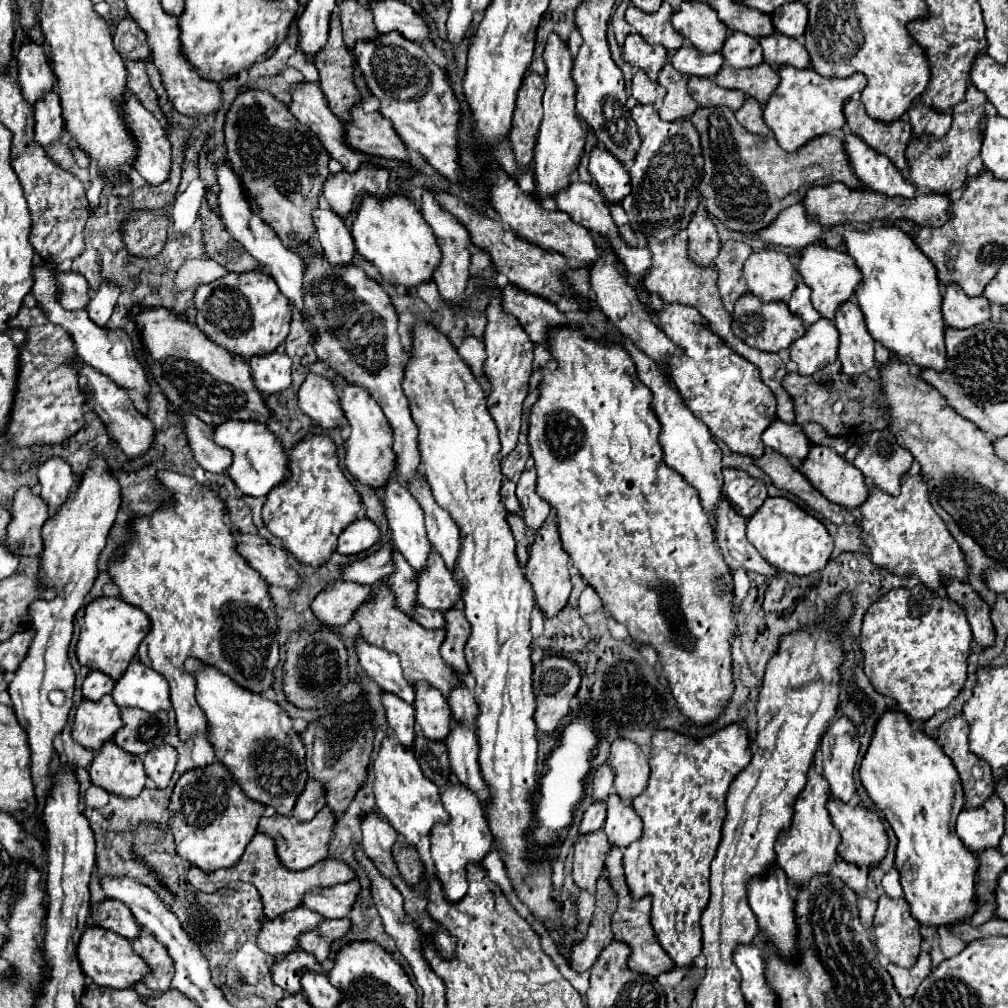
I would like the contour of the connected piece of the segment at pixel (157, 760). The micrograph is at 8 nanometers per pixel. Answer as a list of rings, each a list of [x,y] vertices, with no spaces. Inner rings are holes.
[[[172,745],[154,747],[144,757],[144,769],[146,775],[156,783],[156,789],[166,789],[170,783],[170,777],[176,767],[176,749]]]

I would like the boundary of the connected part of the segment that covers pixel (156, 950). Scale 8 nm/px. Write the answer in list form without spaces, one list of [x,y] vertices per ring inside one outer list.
[[[142,929],[142,935],[134,941],[134,951],[140,953],[150,967],[150,973],[144,975],[142,983],[152,991],[168,991],[174,977],[174,965],[166,947],[158,943],[148,929]]]

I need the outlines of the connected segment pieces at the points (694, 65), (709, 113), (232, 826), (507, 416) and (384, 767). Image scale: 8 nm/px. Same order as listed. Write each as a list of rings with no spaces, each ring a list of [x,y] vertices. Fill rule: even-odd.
[[[680,47],[672,55],[672,67],[684,75],[696,75],[696,77],[710,77],[716,75],[722,67],[724,59],[720,53],[704,55],[696,51],[694,47]]]
[[[716,107],[716,109],[696,109],[694,115],[690,117],[690,121],[694,123],[694,127],[700,133],[702,139],[702,153],[704,153],[704,179],[700,183],[700,191],[706,199],[706,209],[718,219],[722,221],[728,229],[734,231],[742,231],[742,233],[754,233],[766,225],[772,223],[772,219],[776,219],[776,215],[798,203],[802,197],[800,191],[802,187],[812,187],[818,183],[834,183],[834,181],[842,181],[844,185],[852,187],[852,189],[860,189],[862,183],[856,177],[856,173],[852,171],[848,157],[844,153],[844,147],[840,145],[840,133],[824,133],[820,137],[810,139],[806,145],[802,145],[800,149],[786,153],[784,149],[778,147],[774,137],[760,137],[754,135],[750,131],[746,131],[734,117],[734,111],[728,107]]]
[[[216,761],[206,767],[190,769],[178,779],[170,799],[170,831],[176,839],[176,853],[202,871],[232,867],[256,835],[264,809],[262,803],[242,793],[240,785],[222,763]]]
[[[494,295],[490,299],[486,317],[488,317],[488,325],[484,333],[484,343],[486,343],[488,357],[484,361],[484,377],[488,379],[488,385],[490,385],[488,411],[500,431],[502,455],[508,455],[518,443],[518,433],[520,433],[520,423],[522,423],[522,401],[528,393],[528,381],[532,375],[534,343],[530,341],[528,333],[522,329],[516,317],[512,315],[504,317],[502,307],[500,307],[500,295]]]
[[[384,741],[380,745],[378,757],[372,763],[372,769],[374,769],[374,797],[376,797],[378,813],[386,817],[390,825],[408,839],[410,845],[416,845],[420,835],[428,835],[436,821],[448,819],[440,803],[438,787],[422,775],[420,765],[416,763],[408,747],[400,743]]]

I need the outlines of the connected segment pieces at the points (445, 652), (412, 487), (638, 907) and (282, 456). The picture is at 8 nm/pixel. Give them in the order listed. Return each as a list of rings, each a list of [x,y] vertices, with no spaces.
[[[460,607],[448,609],[444,613],[444,619],[446,619],[446,627],[444,627],[446,637],[440,647],[440,655],[446,661],[446,665],[450,665],[460,675],[466,675],[468,667],[464,661],[464,645],[470,635],[470,625],[468,625],[464,611]]]
[[[412,481],[408,483],[408,491],[418,499],[420,507],[426,515],[426,531],[428,539],[434,545],[434,549],[442,555],[446,567],[454,571],[454,563],[460,553],[460,533],[452,517],[434,501],[430,487],[426,481]]]
[[[612,849],[606,857],[606,869],[608,869],[608,881],[610,885],[614,887],[616,895],[618,895],[618,907],[612,915],[612,933],[616,939],[624,939],[624,943],[630,945],[632,949],[632,955],[628,959],[628,967],[636,973],[642,973],[642,975],[650,975],[650,977],[658,977],[670,969],[674,969],[674,963],[672,959],[666,955],[666,951],[660,947],[654,931],[652,931],[652,925],[650,925],[650,899],[652,897],[642,897],[642,899],[634,899],[634,895],[630,895],[630,889],[626,885],[626,879],[624,879],[624,867],[622,867],[622,853],[620,849]]]
[[[226,421],[214,429],[214,441],[220,447],[232,451],[232,465],[228,467],[228,475],[232,477],[234,485],[238,485],[248,497],[268,495],[268,491],[288,475],[288,455],[284,453],[276,435],[270,433],[264,423]]]

